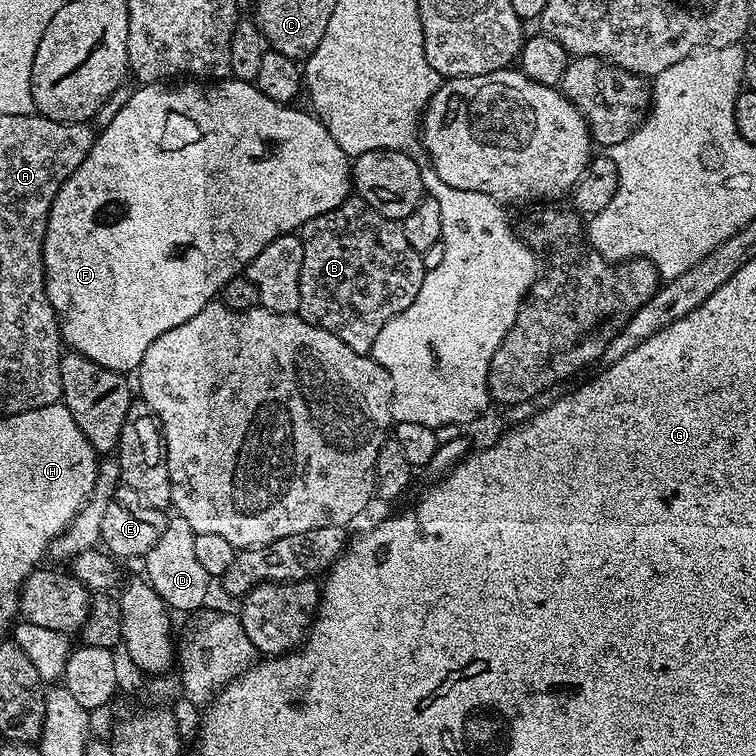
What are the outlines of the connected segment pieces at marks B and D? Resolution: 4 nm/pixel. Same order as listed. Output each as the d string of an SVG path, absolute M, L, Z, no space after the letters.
M358 195L344 200L342 206L334 210L326 210L326 214L318 214L318 218L310 218L310 222L298 229L298 235L302 242L298 315L322 330L330 330L334 338L342 338L342 342L346 342L346 346L350 346L355 353L371 353L374 338L378 338L382 326L386 326L390 318L402 314L402 310L406 310L406 306L418 298L426 271L423 255L414 250L410 242L406 242L401 221L378 214L374 206L367 204Z
M173 515L168 521L166 530L162 530L162 538L158 538L158 542L154 542L154 546L150 546L150 550L142 557L146 583L158 594L158 598L162 598L162 602L176 614L196 612L208 600L210 578L194 551L195 537L196 532L190 526L190 522L186 522L186 518Z

